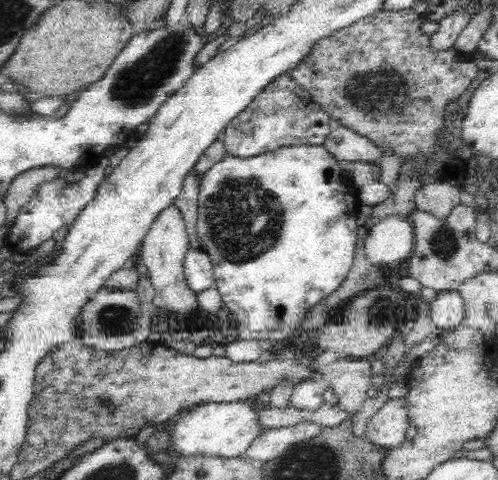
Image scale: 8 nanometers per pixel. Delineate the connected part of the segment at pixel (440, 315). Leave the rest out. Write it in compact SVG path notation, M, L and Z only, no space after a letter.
M458 290L442 291L431 303L432 321L437 328L454 330L464 322L464 302Z

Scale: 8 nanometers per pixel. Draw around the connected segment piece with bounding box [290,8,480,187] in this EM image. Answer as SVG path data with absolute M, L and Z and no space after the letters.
M414 8L394 12L380 9L339 33L318 41L298 68L290 72L291 77L310 93L313 101L322 105L334 124L362 135L380 154L398 156L402 160L402 169L411 166L407 171L407 180L417 182L420 187L434 182L433 162L453 141L447 132L449 114L446 106L465 94L480 71L480 63L474 60L472 53L461 52L455 46L442 50L433 48L431 35L422 30L426 21L424 13L418 14Z

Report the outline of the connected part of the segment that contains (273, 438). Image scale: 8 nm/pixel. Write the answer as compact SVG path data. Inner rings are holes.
M302 420L277 429L268 429L260 433L248 447L245 456L258 462L268 462L279 458L292 445L317 437L324 426L313 420Z

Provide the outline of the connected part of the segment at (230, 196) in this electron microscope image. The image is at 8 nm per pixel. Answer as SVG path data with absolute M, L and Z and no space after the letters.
M304 144L283 146L272 152L250 158L223 156L222 160L214 163L214 166L206 171L203 178L199 180L198 235L202 239L206 254L212 261L215 274L214 284L221 299L226 307L236 314L236 319L248 332L268 332L268 330L286 330L288 327L297 327L304 320L307 311L322 302L330 292L334 292L334 288L338 288L342 284L342 280L346 278L346 274L352 266L357 244L359 224L356 214L358 214L361 202L355 186L342 184L342 174L344 174L342 164L333 154L330 154L329 150L322 145Z

